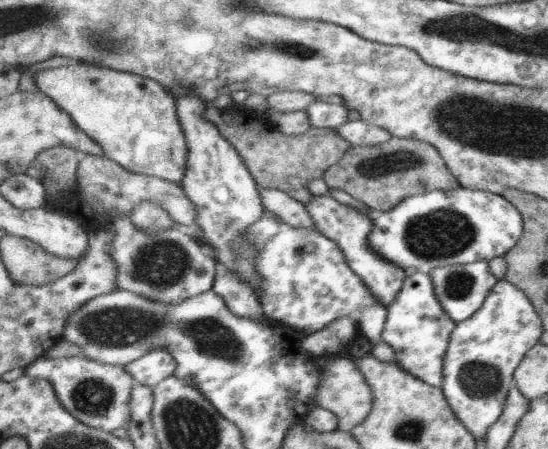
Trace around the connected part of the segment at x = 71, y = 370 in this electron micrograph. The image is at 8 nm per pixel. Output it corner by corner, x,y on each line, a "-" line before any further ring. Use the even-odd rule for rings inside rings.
85,354
60,359
47,356
27,367
26,374
54,384
62,403
85,424
107,432
127,428
130,424
130,406
137,380
126,366
110,365

